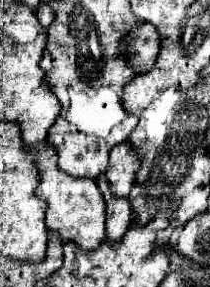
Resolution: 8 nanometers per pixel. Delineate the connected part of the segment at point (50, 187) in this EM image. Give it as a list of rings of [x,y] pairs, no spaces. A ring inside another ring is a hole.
[[[40,151],[40,187],[36,195],[48,203],[46,211],[46,225],[54,227],[60,237],[74,239],[80,249],[94,249],[100,247],[104,239],[104,221],[106,221],[106,203],[100,195],[100,189],[92,179],[76,179],[62,171],[56,171],[56,163],[52,163],[52,151]]]

